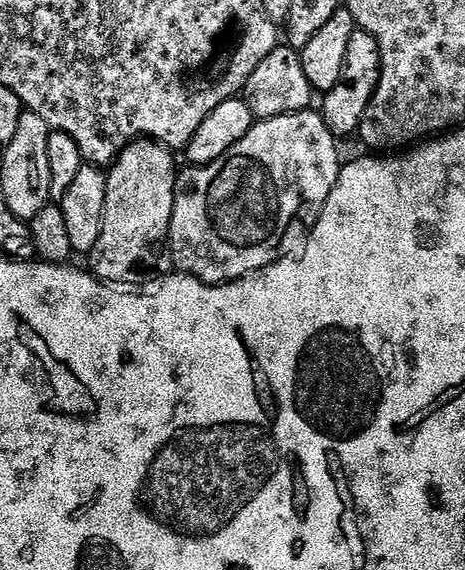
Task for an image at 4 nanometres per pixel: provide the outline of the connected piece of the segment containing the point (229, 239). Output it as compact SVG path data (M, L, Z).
M302 109L299 113L256 120L245 139L233 143L221 159L202 167L187 167L184 173L182 170L175 179L169 238L174 268L207 285L224 285L273 264L291 220L302 211L303 205L322 207L329 199L341 168L335 144L337 138L329 131L322 112Z

